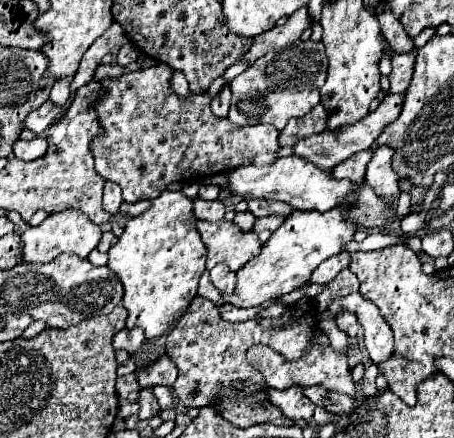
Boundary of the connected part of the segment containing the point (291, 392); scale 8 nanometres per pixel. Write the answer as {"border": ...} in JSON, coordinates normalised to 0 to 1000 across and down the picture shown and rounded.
{"border":[[[637,884],[628,893],[610,893],[610,888],[588,888],[593,893],[593,911],[601,925],[610,925],[628,952],[637,957],[672,957],[681,961],[689,952],[694,925],[667,902],[663,884]]]}

